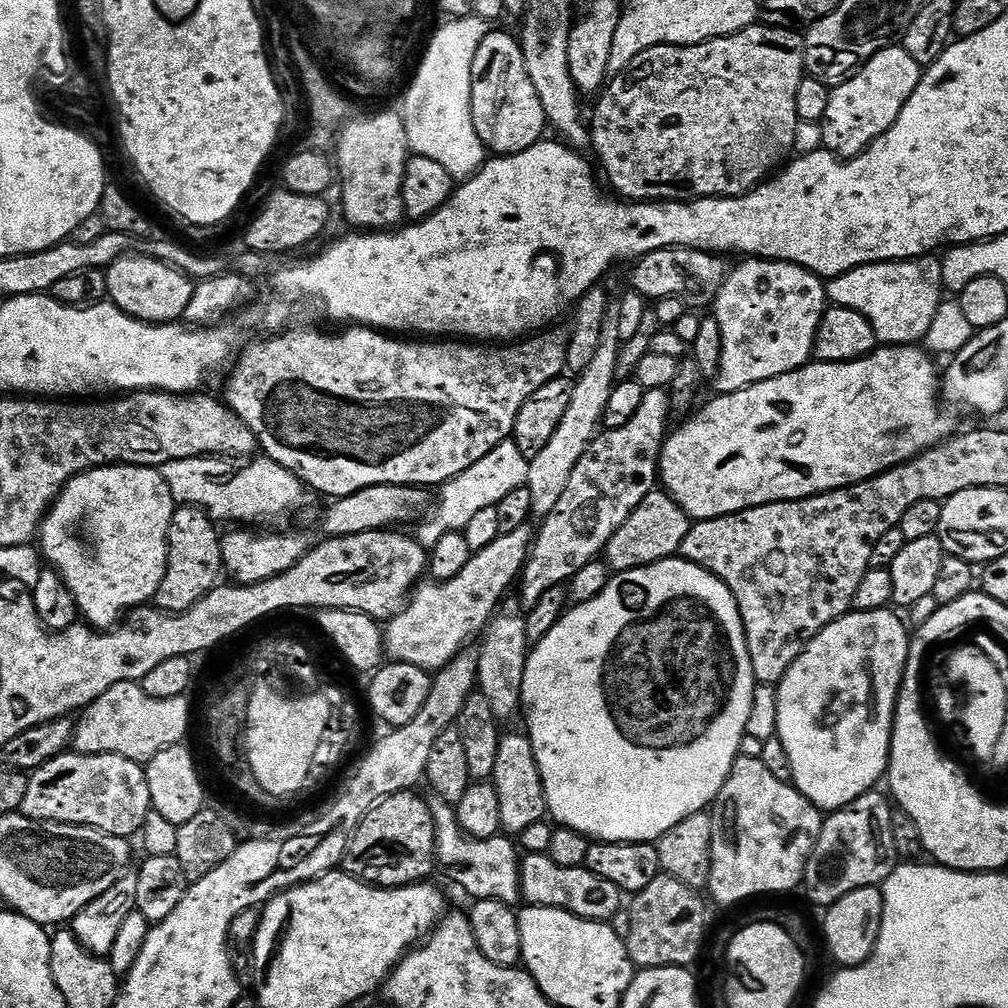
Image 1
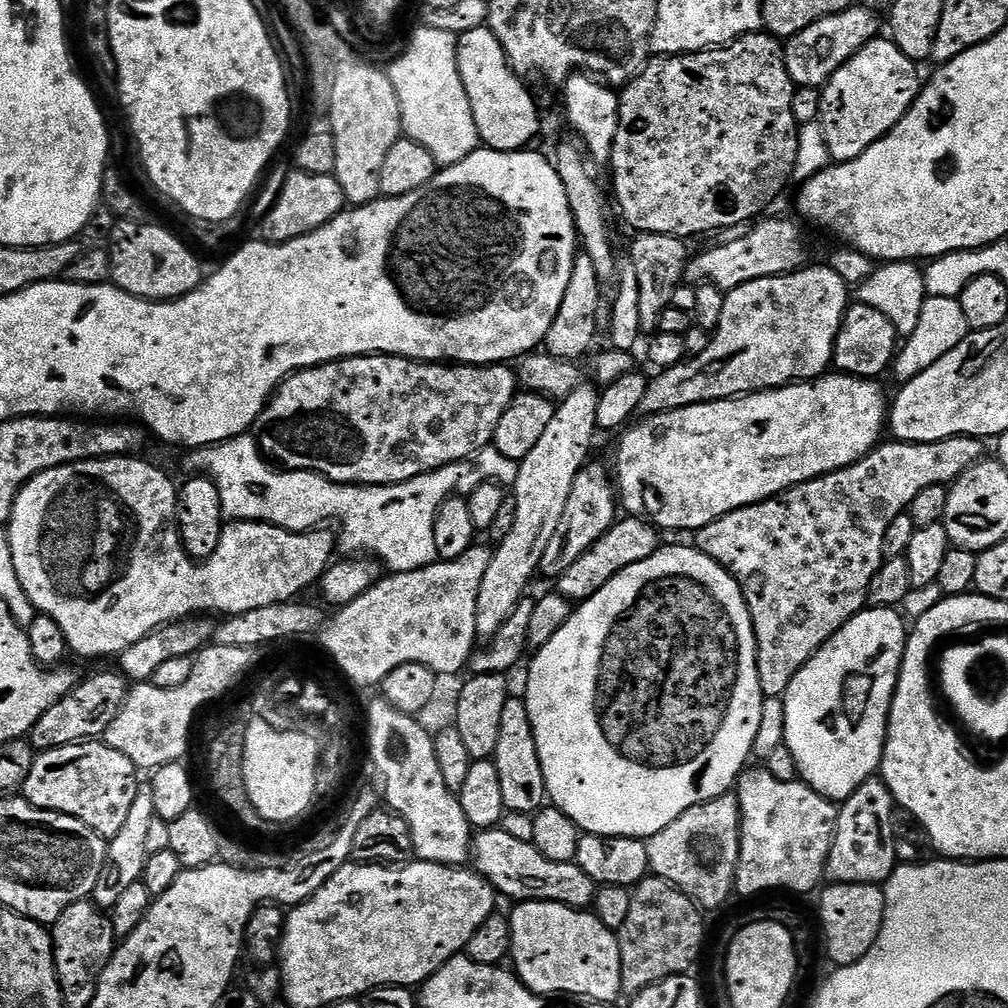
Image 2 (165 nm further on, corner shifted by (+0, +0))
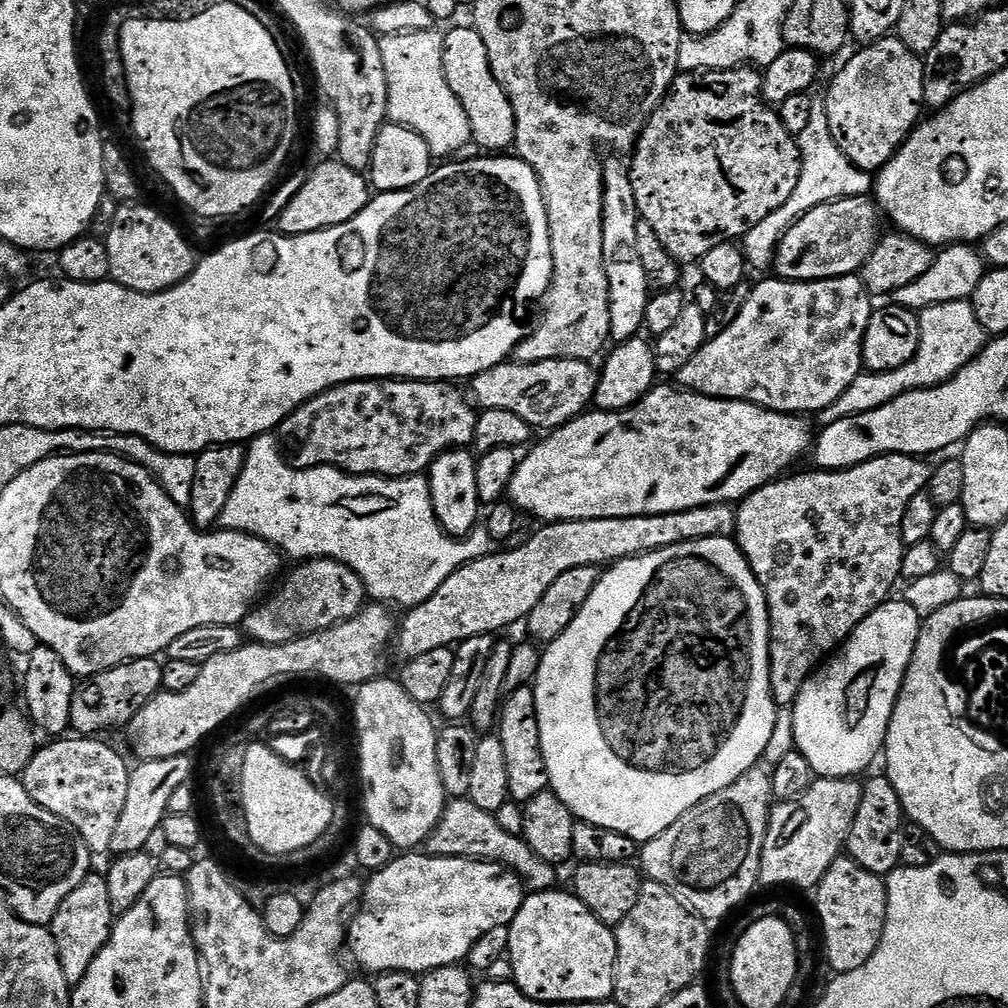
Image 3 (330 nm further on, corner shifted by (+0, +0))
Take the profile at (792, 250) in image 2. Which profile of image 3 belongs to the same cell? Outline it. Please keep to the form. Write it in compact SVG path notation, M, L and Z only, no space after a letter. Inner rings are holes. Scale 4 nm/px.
M871 195L847 196L816 206L802 214L778 242L775 275L781 280L833 280L857 275L881 240L880 220L882 213Z

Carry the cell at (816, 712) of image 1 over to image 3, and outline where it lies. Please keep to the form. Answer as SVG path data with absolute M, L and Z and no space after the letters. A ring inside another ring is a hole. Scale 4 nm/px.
M903 598L889 599L876 608L850 633L842 647L809 676L802 686L795 704L790 709L793 718L795 751L802 753L810 762L813 773L826 780L846 780L859 777L881 755L884 739L894 714L904 675L914 654L916 640L920 636L922 618Z

